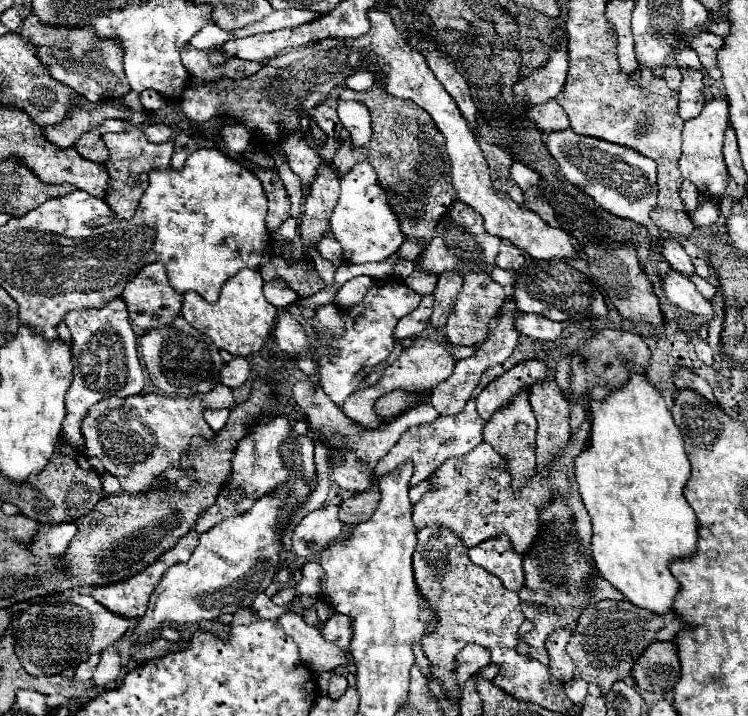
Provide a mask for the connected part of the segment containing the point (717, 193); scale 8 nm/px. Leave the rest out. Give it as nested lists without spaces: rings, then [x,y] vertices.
[[[710,99],[704,105],[704,111],[700,117],[686,121],[684,133],[682,133],[682,159],[680,159],[680,171],[684,179],[692,181],[700,193],[708,193],[710,199],[722,199],[728,185],[728,173],[722,159],[722,141],[724,131],[728,129],[728,103],[726,99]]]

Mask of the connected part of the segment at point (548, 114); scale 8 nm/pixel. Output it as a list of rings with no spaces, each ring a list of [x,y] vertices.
[[[550,99],[548,103],[542,103],[542,105],[530,107],[528,119],[534,123],[534,127],[536,127],[542,135],[552,133],[552,131],[560,131],[560,129],[564,129],[564,127],[570,127],[564,109],[562,109],[554,99]]]

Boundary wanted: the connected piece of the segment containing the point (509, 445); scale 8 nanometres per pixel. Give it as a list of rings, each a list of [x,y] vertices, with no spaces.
[[[526,391],[516,395],[516,399],[512,399],[504,409],[496,411],[496,415],[484,427],[484,441],[490,443],[502,457],[508,459],[508,469],[510,469],[510,475],[514,477],[512,483],[520,485],[524,479],[528,479],[528,475],[532,475],[532,469],[536,465],[536,455],[534,455],[536,419],[530,409],[530,401],[528,401]]]

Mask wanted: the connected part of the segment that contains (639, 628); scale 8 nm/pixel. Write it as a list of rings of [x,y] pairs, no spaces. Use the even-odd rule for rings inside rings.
[[[600,601],[584,607],[566,647],[576,665],[574,679],[600,685],[602,693],[606,693],[618,679],[630,677],[632,663],[644,653],[644,649],[654,641],[656,631],[662,627],[664,615],[652,615],[652,611],[644,611],[630,601]]]

